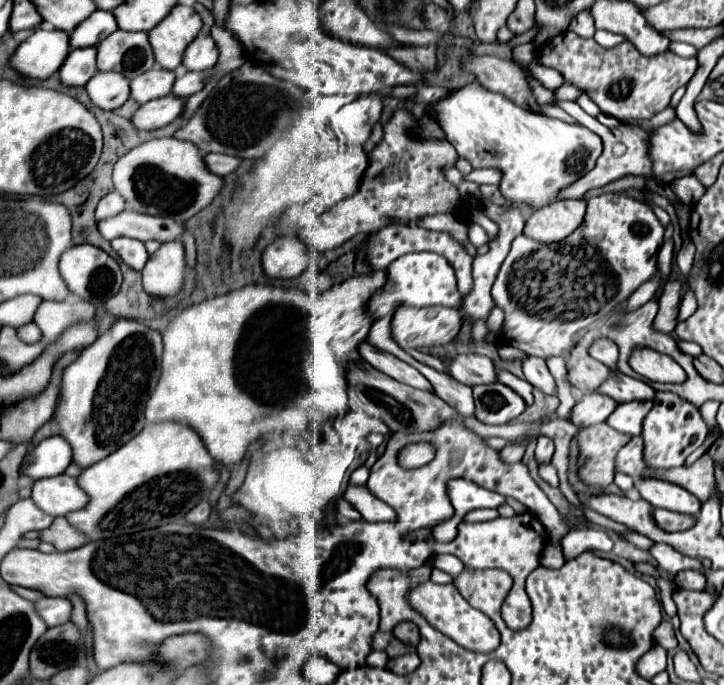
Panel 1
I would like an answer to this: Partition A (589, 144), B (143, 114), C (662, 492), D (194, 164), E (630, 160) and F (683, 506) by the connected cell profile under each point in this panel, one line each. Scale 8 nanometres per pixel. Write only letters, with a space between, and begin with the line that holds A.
A
B
C F
D
E

